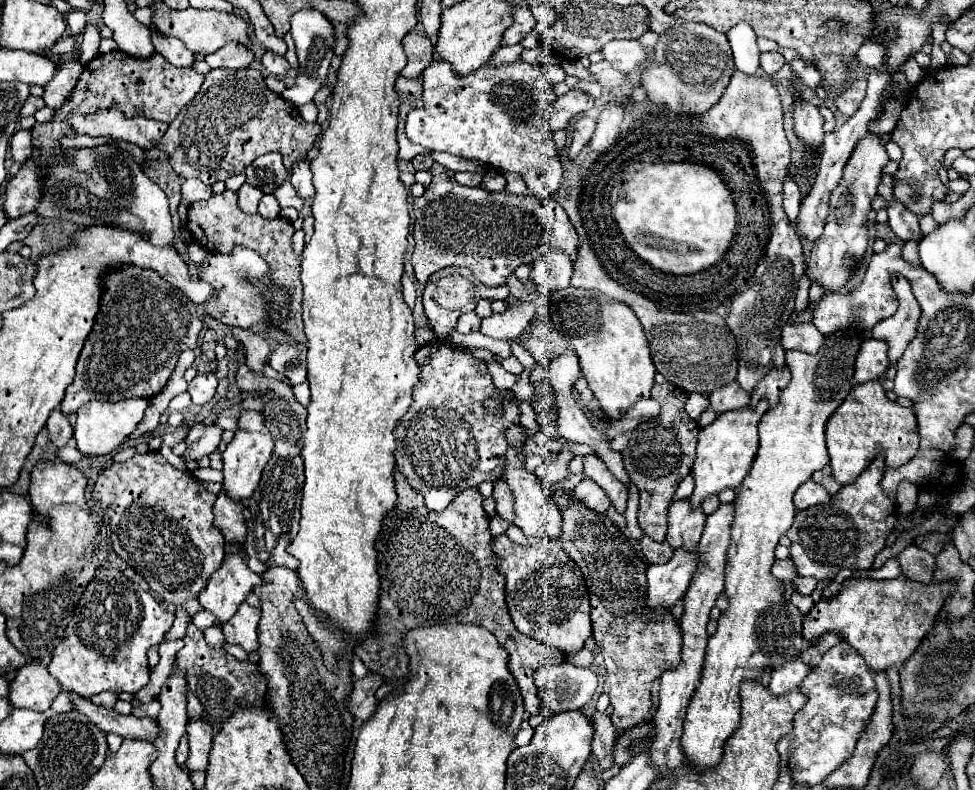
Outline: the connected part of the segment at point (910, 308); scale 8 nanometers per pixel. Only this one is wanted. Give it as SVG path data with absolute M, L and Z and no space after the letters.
M896 274L892 278L892 288L898 298L898 310L894 316L878 322L872 328L872 338L886 342L888 358L890 358L890 362L896 362L918 330L920 304L914 298L914 294L910 290L910 282L904 276Z

